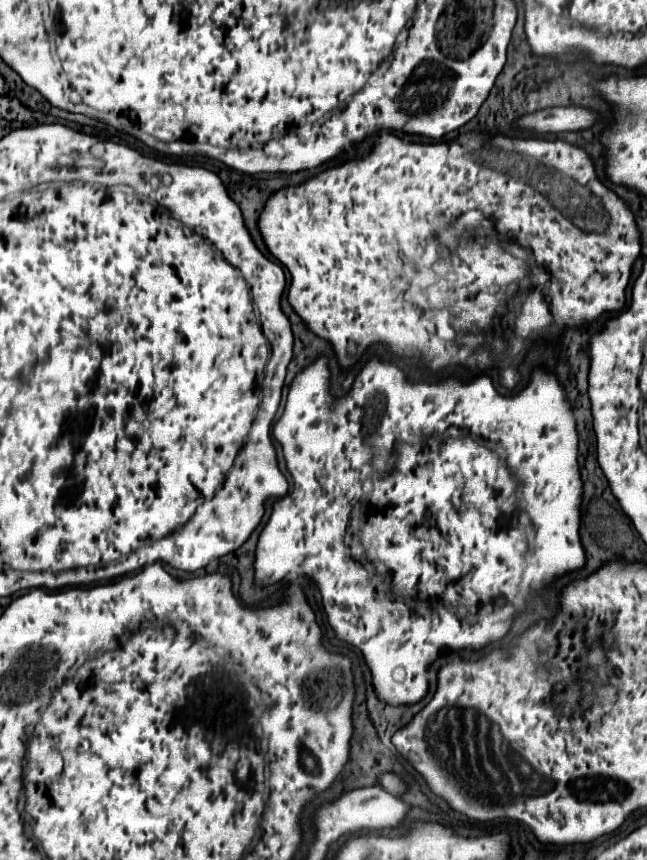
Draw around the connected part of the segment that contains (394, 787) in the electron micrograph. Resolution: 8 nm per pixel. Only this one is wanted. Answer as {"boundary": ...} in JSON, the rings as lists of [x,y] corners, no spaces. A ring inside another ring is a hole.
{"boundary":[[[384,773],[382,779],[380,779],[380,783],[382,783],[382,787],[384,787],[388,793],[392,793],[392,795],[396,795],[396,797],[400,797],[400,795],[406,791],[404,781],[398,779],[394,773]]]}

